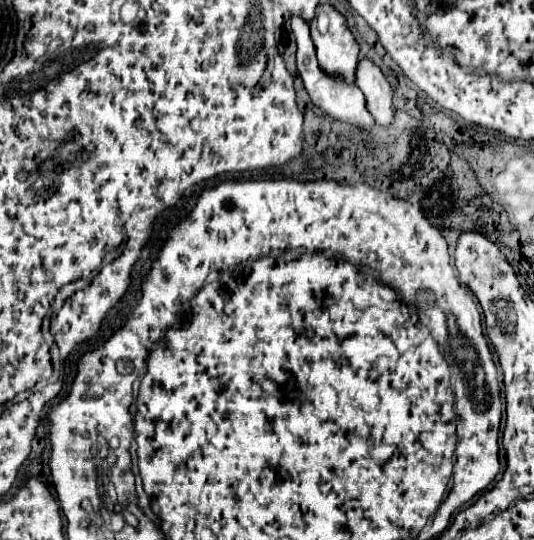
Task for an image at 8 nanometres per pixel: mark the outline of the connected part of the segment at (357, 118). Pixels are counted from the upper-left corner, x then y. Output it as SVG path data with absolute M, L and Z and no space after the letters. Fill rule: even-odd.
M293 17L291 23L293 23L293 33L297 37L297 73L303 79L303 85L305 85L311 101L319 109L329 113L333 119L347 121L357 127L371 127L375 121L371 119L371 113L365 107L365 99L363 99L363 93L359 91L359 87L355 87L355 83L343 83L343 79L339 79L339 75L327 75L317 63L315 45L309 37L309 23L299 17Z

